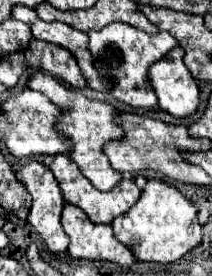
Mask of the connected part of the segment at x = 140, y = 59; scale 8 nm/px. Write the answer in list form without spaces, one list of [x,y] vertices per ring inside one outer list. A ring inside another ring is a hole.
[[[112,23],[100,31],[90,31],[88,37],[88,49],[92,53],[96,69],[112,79],[112,95],[130,107],[154,107],[156,95],[148,83],[148,65],[164,57],[164,53],[178,45],[178,41],[170,33],[144,33],[124,23]]]

